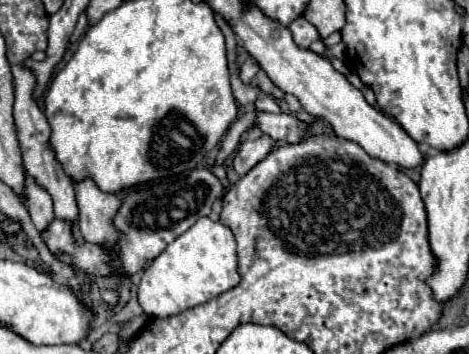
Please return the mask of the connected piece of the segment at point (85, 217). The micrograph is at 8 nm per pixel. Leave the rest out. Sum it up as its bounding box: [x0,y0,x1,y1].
[75,180,121,244]

